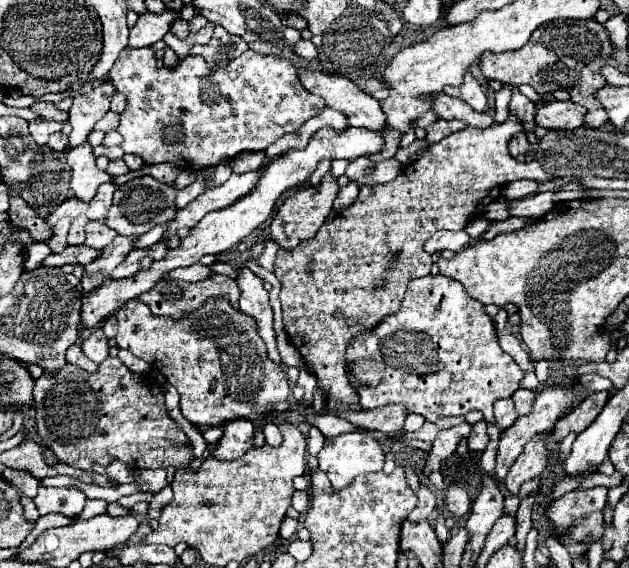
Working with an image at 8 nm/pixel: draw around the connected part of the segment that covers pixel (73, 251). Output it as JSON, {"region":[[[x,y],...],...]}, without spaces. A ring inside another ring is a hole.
{"region":[[[67,246],[61,254],[49,254],[45,258],[45,266],[57,266],[61,268],[63,264],[89,264],[91,260],[95,260],[95,256],[99,256],[101,250],[93,250],[87,246]]]}

